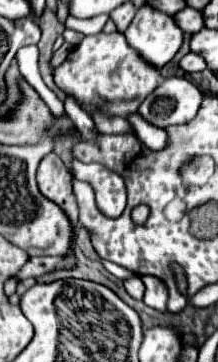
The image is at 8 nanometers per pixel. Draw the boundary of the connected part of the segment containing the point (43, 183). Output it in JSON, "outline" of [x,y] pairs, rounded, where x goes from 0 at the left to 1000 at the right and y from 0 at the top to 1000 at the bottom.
{"outline":[[[211,425],[183,453],[174,453],[174,514],[183,530],[202,541],[220,541],[220,552],[275,564],[275,575],[294,575],[294,586],[312,586],[321,608],[339,619],[358,619],[358,597],[349,597],[349,547],[330,541],[330,481],[312,475],[312,464],[294,459],[294,448],[248,425]]]}

